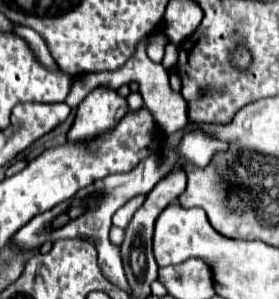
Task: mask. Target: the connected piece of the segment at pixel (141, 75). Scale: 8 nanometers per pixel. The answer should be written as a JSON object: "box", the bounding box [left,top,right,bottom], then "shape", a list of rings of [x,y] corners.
{"box":[65,39,189,135],"shape":[[[143,39],[143,41],[139,43],[137,51],[135,51],[133,57],[127,61],[127,65],[123,65],[123,67],[117,69],[117,71],[103,71],[93,73],[93,75],[81,75],[79,78],[73,77],[71,91],[69,91],[67,99],[65,99],[65,103],[67,103],[69,107],[77,107],[77,105],[79,105],[95,87],[99,87],[99,85],[105,85],[105,87],[111,87],[111,89],[119,89],[121,85],[136,82],[141,85],[141,95],[143,95],[143,99],[145,99],[145,107],[155,115],[155,121],[157,121],[159,129],[161,129],[165,135],[171,135],[173,131],[183,129],[183,127],[189,123],[189,119],[187,119],[187,103],[185,103],[185,99],[183,99],[177,91],[173,91],[173,89],[169,87],[169,73],[163,69],[163,65],[153,63],[153,61],[147,57],[147,53],[145,53],[145,43],[147,43],[147,39]]]}

